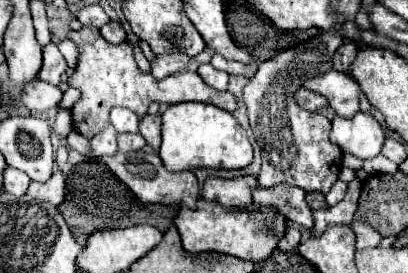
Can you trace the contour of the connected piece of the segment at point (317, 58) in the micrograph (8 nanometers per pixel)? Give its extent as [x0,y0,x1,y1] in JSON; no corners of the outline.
[244,31,346,193]

